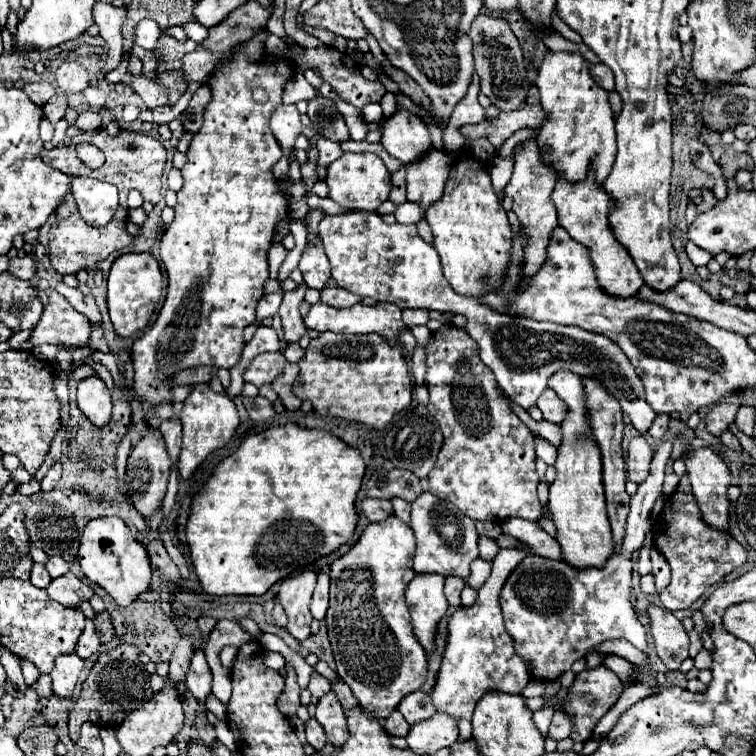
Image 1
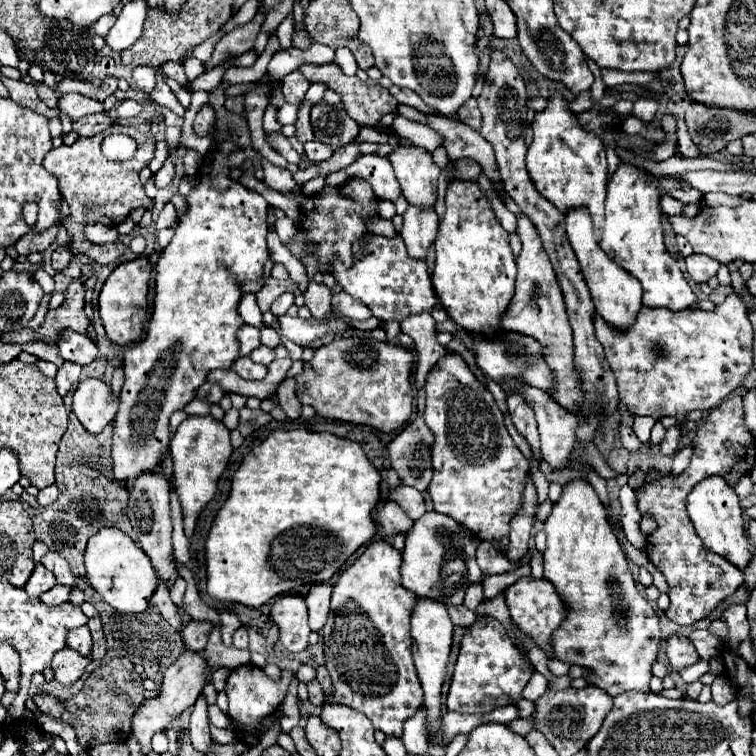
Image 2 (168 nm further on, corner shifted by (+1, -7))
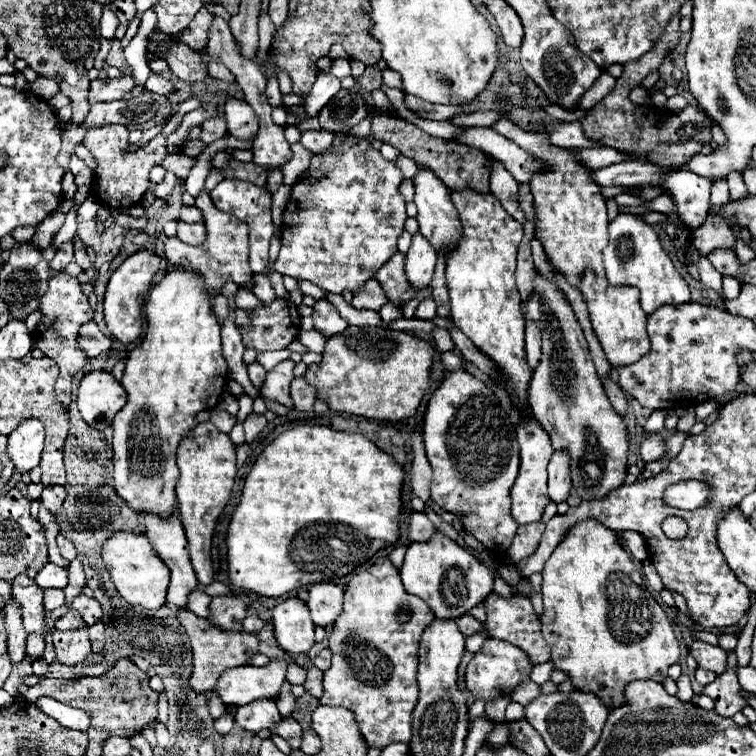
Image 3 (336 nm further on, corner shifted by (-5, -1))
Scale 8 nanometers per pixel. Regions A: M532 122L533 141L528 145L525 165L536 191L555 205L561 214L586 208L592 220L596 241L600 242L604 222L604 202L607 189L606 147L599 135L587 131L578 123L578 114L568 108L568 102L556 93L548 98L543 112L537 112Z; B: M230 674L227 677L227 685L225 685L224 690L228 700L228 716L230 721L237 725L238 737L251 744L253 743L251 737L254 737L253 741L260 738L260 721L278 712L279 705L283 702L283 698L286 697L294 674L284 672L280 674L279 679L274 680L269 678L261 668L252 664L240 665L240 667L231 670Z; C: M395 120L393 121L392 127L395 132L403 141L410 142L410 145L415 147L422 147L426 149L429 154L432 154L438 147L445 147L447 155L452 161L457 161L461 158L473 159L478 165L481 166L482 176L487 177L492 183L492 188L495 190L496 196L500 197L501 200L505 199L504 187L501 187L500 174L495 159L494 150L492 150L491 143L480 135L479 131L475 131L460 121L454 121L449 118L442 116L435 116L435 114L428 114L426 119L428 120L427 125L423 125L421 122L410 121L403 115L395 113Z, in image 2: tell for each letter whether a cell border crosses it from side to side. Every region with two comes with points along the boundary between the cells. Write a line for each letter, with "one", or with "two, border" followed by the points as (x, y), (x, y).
A: one
B: one
C: two, border (427, 124), (442, 136), (444, 146)

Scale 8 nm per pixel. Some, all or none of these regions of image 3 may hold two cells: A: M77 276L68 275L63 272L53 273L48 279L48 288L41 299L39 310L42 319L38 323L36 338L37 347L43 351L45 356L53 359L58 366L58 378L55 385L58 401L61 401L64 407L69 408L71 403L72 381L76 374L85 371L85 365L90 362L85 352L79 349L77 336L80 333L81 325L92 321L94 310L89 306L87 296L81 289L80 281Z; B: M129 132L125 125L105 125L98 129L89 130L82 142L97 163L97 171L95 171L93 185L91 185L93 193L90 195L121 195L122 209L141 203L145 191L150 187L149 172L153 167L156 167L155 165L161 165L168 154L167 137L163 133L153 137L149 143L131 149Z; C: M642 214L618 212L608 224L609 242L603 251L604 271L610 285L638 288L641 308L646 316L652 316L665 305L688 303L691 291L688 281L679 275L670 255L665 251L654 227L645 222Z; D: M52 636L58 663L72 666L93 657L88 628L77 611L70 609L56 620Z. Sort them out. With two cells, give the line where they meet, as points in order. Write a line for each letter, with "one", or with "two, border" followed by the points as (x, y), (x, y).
A: one
B: one
C: one
D: two, border (86, 627), (75, 630), (54, 630)

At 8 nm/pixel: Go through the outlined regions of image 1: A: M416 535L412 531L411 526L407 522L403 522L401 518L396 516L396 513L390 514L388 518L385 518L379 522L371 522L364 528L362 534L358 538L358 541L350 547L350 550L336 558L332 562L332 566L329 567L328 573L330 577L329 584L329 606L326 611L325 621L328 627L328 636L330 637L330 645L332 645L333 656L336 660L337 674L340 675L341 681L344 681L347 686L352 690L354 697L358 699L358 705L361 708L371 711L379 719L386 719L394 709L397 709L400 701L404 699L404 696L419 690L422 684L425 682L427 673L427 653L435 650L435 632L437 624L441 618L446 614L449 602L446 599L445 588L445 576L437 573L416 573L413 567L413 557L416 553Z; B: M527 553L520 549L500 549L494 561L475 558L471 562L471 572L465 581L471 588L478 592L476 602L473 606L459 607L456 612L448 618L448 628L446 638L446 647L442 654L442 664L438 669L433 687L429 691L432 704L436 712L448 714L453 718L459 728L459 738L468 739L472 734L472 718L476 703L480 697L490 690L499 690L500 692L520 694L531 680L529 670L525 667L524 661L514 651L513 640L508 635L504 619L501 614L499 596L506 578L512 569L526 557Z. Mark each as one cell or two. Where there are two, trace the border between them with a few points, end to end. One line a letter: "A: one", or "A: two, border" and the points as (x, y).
A: two, border (416, 573), (404, 588), (404, 601), (408, 608), (413, 634), (427, 652)
B: two, border (493, 561), (490, 573), (483, 584), (476, 590)

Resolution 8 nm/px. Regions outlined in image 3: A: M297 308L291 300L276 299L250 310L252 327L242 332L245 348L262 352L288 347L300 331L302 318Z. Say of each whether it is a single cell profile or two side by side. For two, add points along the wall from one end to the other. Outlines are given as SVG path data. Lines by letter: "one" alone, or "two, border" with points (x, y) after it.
A: one

